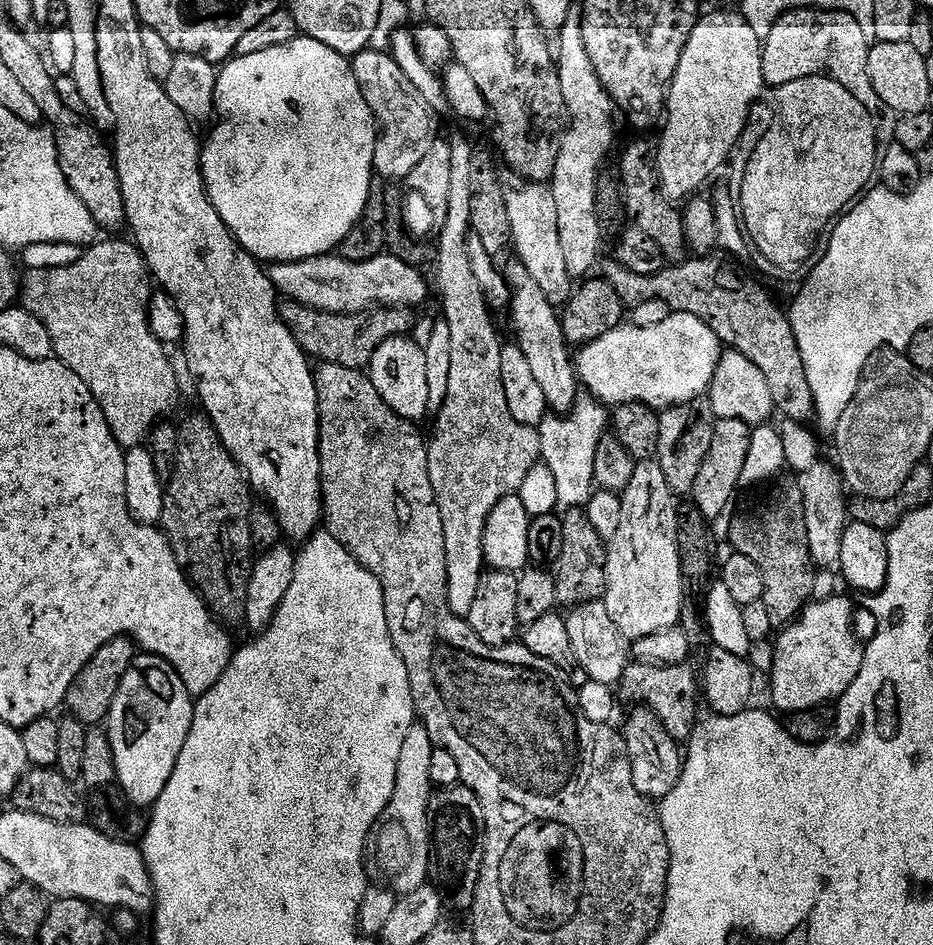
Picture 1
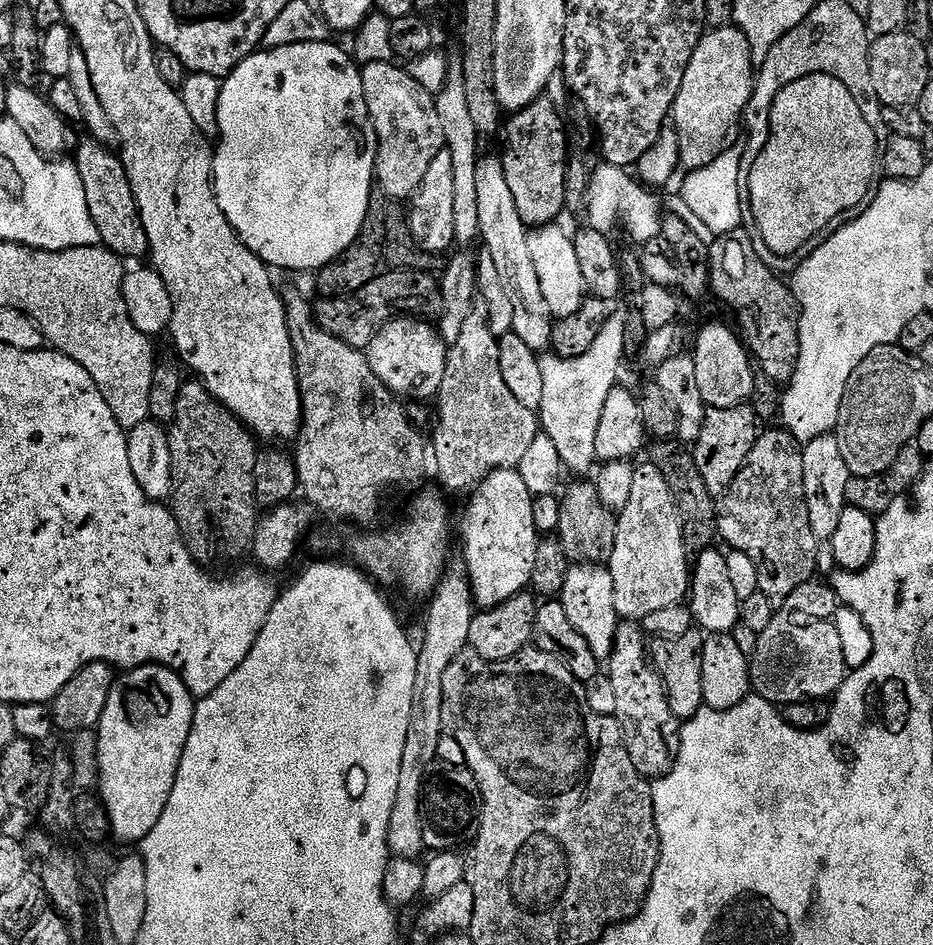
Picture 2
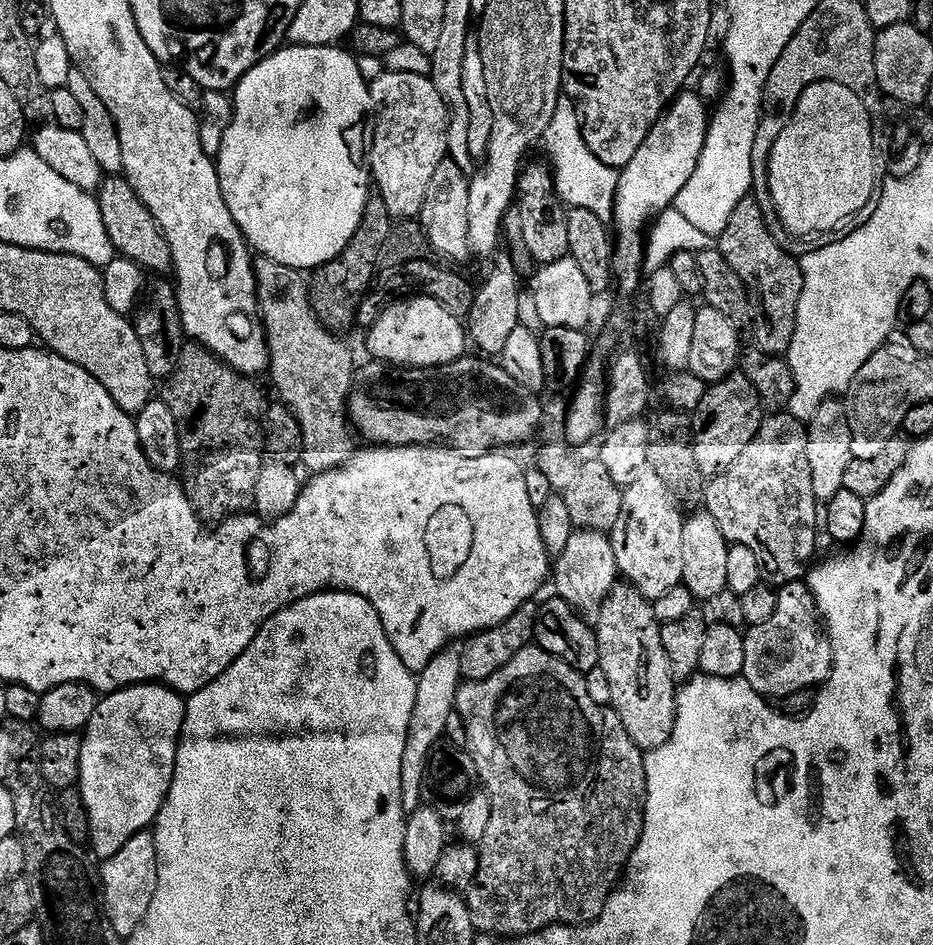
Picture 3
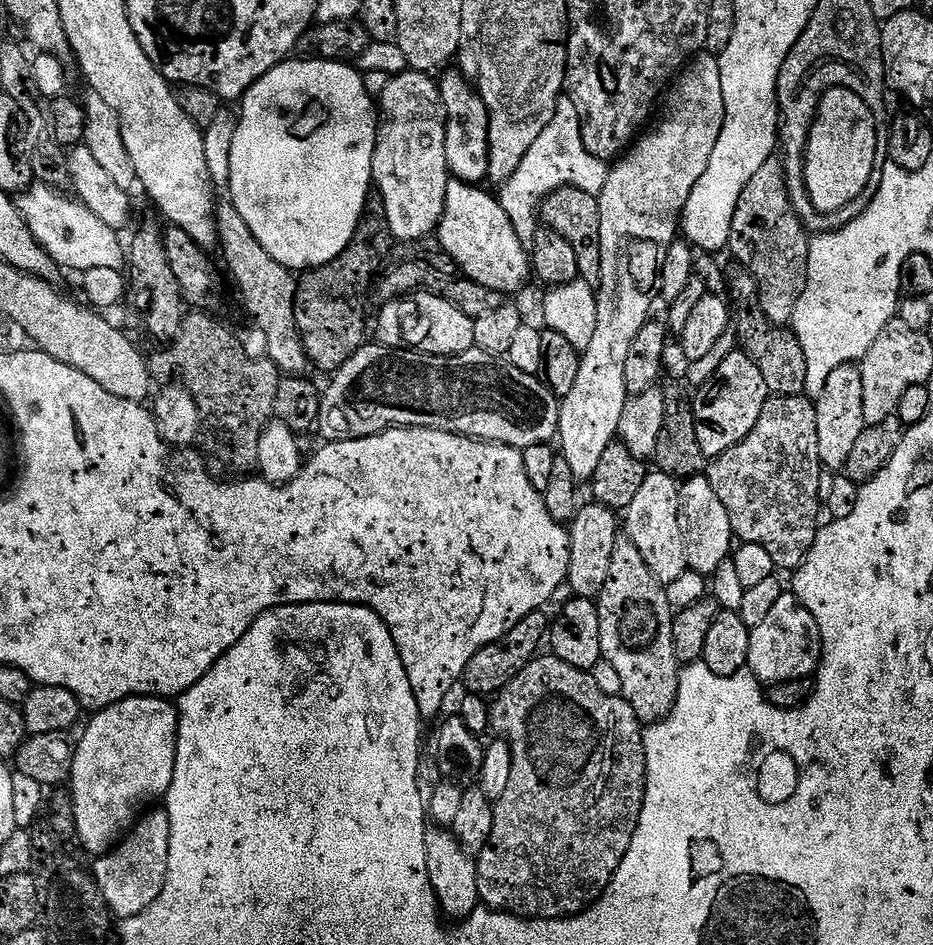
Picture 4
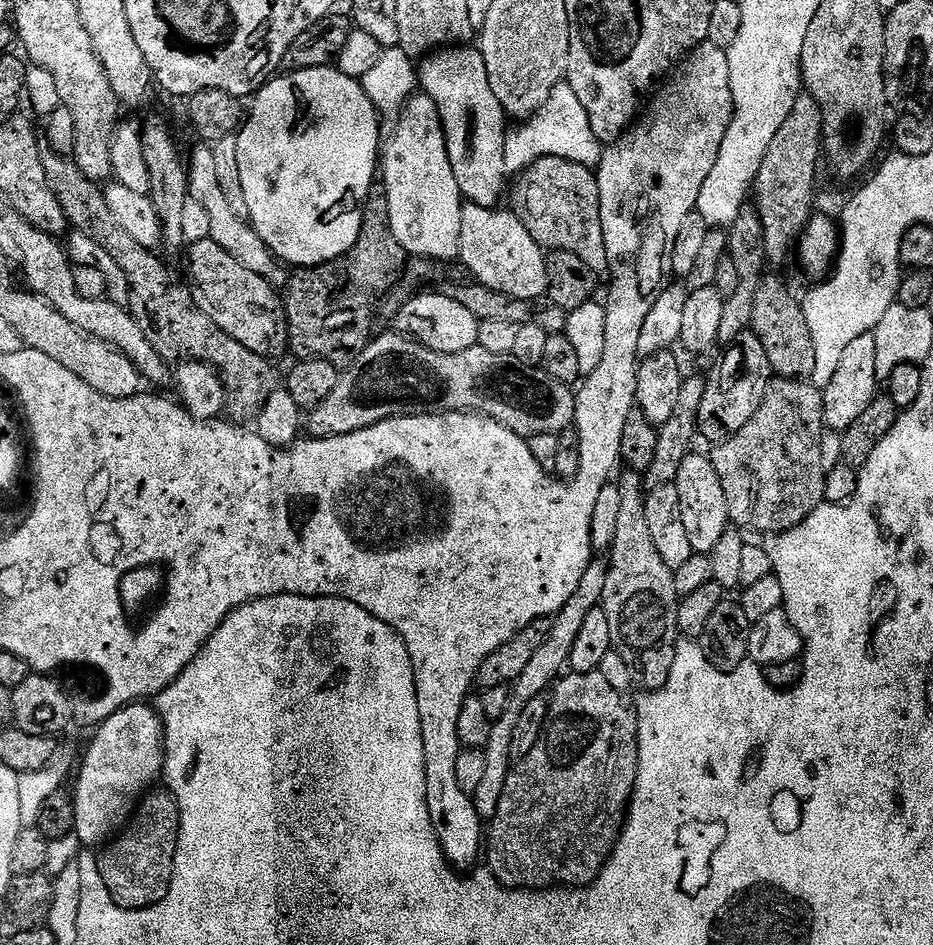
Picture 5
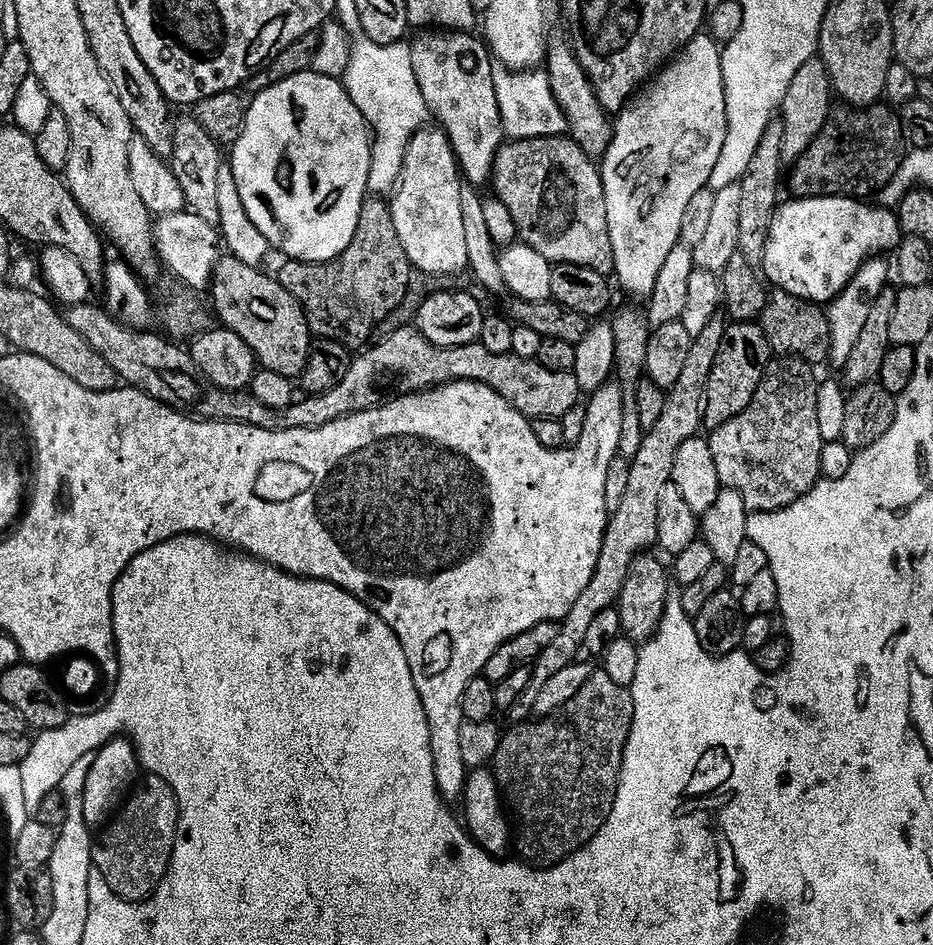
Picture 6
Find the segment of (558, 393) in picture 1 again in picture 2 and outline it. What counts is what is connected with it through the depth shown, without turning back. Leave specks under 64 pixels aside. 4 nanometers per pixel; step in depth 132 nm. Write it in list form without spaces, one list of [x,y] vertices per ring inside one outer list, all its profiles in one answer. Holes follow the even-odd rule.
[[[481,155],[476,162],[476,181],[480,240],[483,249],[490,254],[490,258],[494,258],[494,267],[498,270],[502,287],[506,289],[506,295],[514,306],[512,331],[518,334],[518,338],[522,338],[522,342],[526,342],[526,346],[530,346],[530,350],[538,354],[547,353],[552,342],[554,317],[550,306],[546,306],[546,297],[542,295],[534,258],[530,255],[530,229],[522,222],[522,214],[518,214],[514,194],[510,194],[510,186],[506,186],[503,159],[499,155]]]

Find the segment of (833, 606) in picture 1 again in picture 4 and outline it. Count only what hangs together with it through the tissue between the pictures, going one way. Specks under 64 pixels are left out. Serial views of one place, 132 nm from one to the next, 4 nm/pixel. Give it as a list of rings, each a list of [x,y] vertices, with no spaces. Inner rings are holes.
[[[785,590],[761,624],[754,626],[749,634],[749,658],[747,671],[752,672],[761,685],[781,684],[815,677],[816,669],[824,656],[822,638],[814,614],[802,606],[795,592]]]

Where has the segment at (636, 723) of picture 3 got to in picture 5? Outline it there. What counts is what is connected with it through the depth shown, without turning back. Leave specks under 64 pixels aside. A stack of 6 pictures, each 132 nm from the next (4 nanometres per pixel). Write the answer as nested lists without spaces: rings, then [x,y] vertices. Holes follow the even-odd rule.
[[[624,470],[618,476],[618,495],[619,495],[619,513],[618,522],[616,524],[614,533],[614,542],[612,543],[610,551],[606,556],[606,563],[608,565],[608,573],[606,574],[606,590],[604,591],[604,598],[602,606],[606,610],[606,619],[610,622],[610,638],[612,639],[612,651],[622,654],[622,662],[626,662],[626,666],[632,668],[635,673],[634,680],[637,685],[641,684],[641,689],[655,690],[660,685],[666,682],[666,678],[670,674],[670,666],[674,666],[674,654],[676,653],[676,646],[678,643],[678,633],[676,630],[676,605],[678,597],[676,594],[676,587],[674,586],[675,571],[666,566],[666,562],[662,562],[662,554],[658,554],[658,549],[654,546],[654,537],[650,534],[650,526],[646,523],[646,502],[648,501],[646,495],[646,480],[641,473],[633,472],[631,470]]]

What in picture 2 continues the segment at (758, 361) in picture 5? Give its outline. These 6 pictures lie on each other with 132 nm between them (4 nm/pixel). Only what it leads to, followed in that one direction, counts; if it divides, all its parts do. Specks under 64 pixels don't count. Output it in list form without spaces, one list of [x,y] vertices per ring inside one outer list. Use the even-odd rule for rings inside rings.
[[[709,408],[706,422],[702,422],[702,434],[694,445],[694,453],[698,471],[712,496],[720,498],[727,492],[734,478],[742,470],[757,435],[758,421],[755,408]]]

